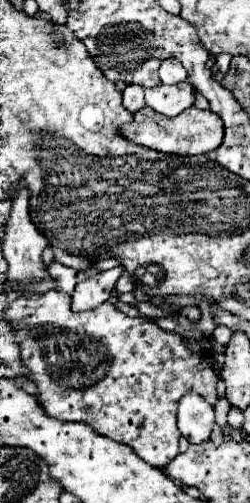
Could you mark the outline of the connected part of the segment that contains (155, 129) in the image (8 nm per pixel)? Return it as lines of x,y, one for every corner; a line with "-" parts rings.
144,106
134,114
134,120
130,124
124,124
120,128
120,136
126,140
140,144
144,148
166,152
166,154
178,154
178,156
194,156
194,154
206,154
210,150
216,150
224,136
222,120
210,112
210,110
198,110
196,106
184,110
182,114
174,118
166,118
158,112
154,112
150,106

